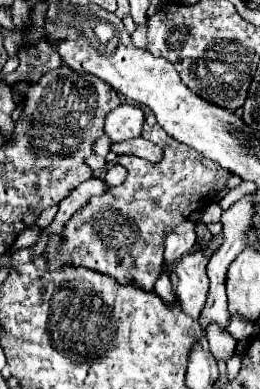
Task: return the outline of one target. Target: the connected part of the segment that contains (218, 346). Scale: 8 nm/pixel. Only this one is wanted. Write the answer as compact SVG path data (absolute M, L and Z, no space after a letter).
M217 323L207 325L207 341L209 349L215 355L215 359L227 359L235 351L235 339L229 335L229 331L221 329Z

